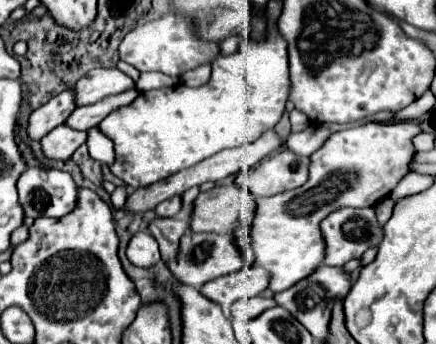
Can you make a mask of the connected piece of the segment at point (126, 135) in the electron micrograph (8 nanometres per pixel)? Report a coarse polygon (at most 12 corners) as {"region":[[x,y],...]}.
{"region":[[287,41],[241,43],[209,83],[143,91],[99,129],[133,189],[275,127]]}

